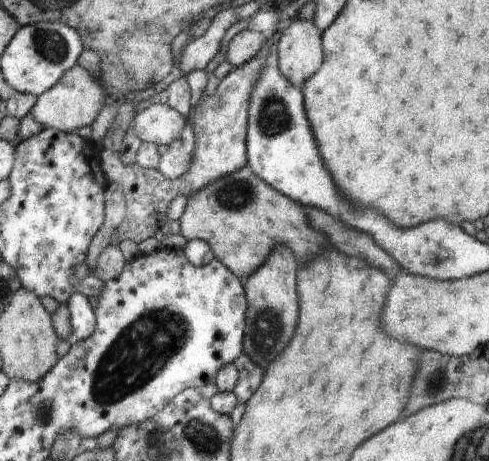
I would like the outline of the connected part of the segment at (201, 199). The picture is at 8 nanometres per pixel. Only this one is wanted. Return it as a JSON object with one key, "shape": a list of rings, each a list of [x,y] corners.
{"shape":[[[246,165],[226,177],[219,178],[218,181],[210,182],[198,190],[194,196],[187,198],[185,210],[178,220],[181,226],[179,242],[188,242],[194,238],[208,242],[215,258],[237,276],[250,276],[264,264],[271,248],[276,245],[286,245],[299,258],[300,263],[305,263],[321,253],[324,246],[328,246],[328,242],[323,233],[314,230],[309,225],[303,208],[303,205],[264,182]]]}

